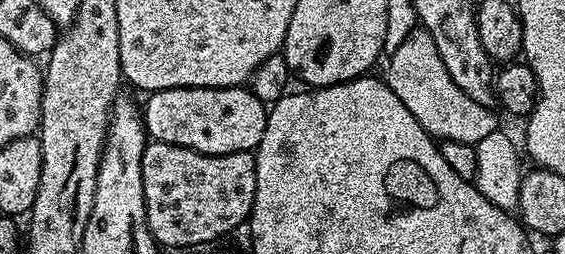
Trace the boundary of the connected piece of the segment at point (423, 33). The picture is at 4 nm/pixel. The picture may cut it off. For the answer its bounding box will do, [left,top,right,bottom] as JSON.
[385,27,501,145]

